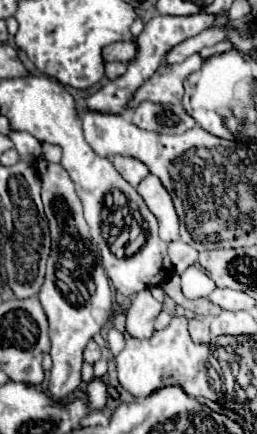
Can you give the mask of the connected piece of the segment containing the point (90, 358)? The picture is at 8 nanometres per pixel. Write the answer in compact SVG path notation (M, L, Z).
M91 341L91 343L87 345L83 357L85 357L85 361L87 361L89 365L95 365L99 359L103 359L103 355L101 355L101 351L99 351L99 345L97 345L95 341Z

